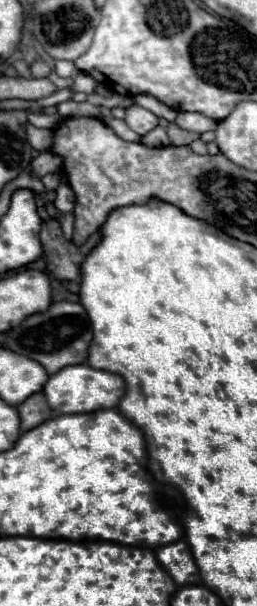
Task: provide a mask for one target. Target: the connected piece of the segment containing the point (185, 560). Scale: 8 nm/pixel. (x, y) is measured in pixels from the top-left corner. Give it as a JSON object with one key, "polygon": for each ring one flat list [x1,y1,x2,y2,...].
{"polygon":[[178,539,176,543,164,545,156,549,156,557,158,563,166,569,166,573,170,573,170,577,174,577,176,585,200,585,200,573,194,565,192,553,190,553,190,545,184,539]]}

